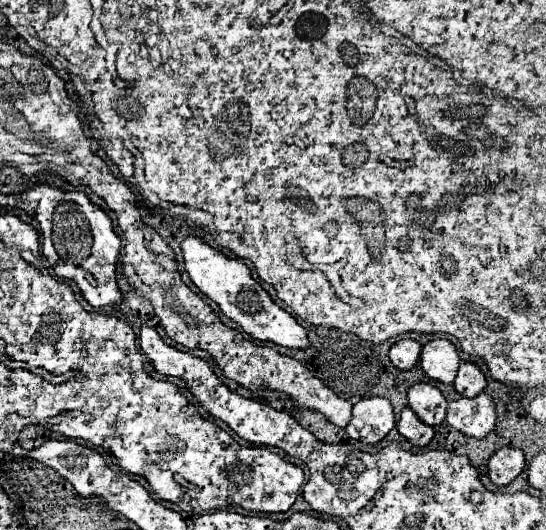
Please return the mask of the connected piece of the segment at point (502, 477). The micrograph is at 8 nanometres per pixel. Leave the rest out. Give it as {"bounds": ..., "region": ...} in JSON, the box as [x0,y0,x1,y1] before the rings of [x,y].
{"bounds":[488,447,524,487],"region":[[[504,447],[492,455],[488,463],[488,477],[496,487],[510,485],[524,469],[524,453],[514,447]]]}

